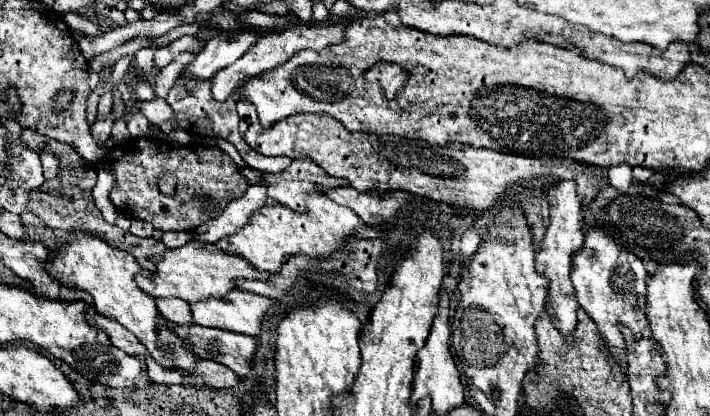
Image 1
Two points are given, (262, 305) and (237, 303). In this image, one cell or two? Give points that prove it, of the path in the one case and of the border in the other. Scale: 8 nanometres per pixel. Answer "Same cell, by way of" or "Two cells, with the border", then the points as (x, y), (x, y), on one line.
Same cell, by way of (250, 310)

